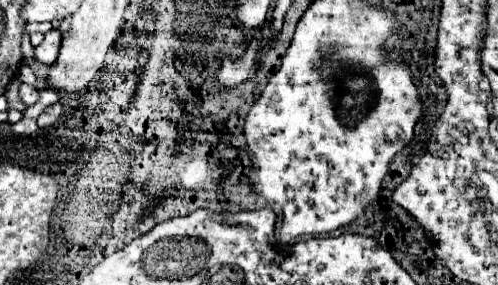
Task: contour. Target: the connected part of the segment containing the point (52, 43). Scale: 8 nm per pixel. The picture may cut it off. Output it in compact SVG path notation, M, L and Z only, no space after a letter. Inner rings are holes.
M50 30L44 34L42 44L36 48L36 60L40 60L46 66L52 66L58 58L58 50L60 50L60 38L62 34L58 30Z

